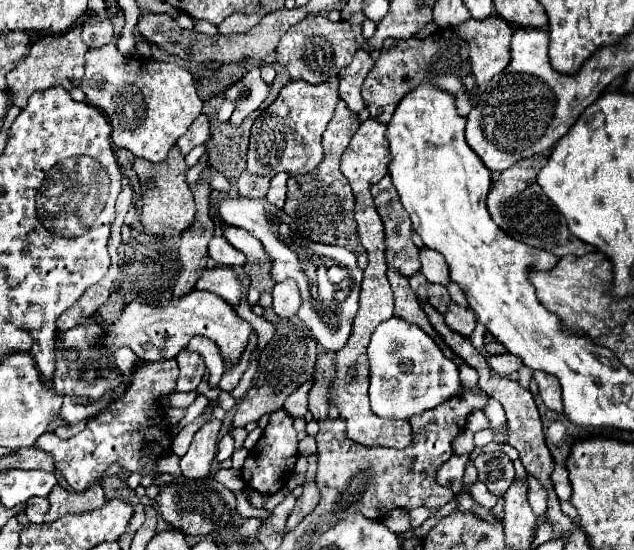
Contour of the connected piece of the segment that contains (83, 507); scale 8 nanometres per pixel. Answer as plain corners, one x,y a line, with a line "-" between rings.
98,483
92,485
90,489
82,491
82,493
80,491
68,491
68,489
62,489
60,485
56,485
50,491
48,501
50,501
50,509
44,515
44,521
48,521
48,523
52,523
54,519
60,519
66,513
84,513
90,509
102,507
106,503
104,491

